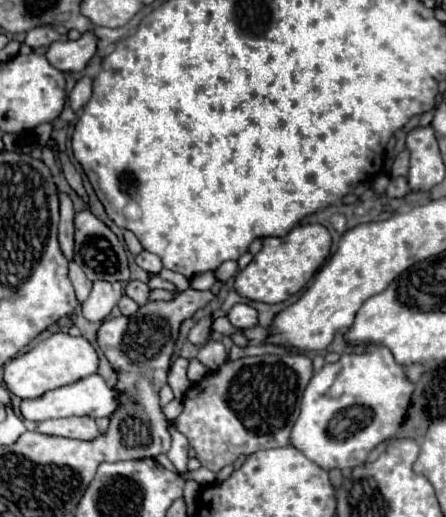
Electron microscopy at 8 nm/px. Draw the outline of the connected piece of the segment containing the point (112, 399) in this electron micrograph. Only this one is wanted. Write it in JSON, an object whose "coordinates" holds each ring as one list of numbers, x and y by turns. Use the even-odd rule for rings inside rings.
{"coordinates":[[91,374,87,378,81,378,73,384,61,386,57,390,51,390,49,394,43,394,35,400,23,400,21,402,21,414,27,420,49,420,49,418,65,418,65,416,91,416,91,418,111,418,113,412,121,406,119,392,111,388,103,376]]}

